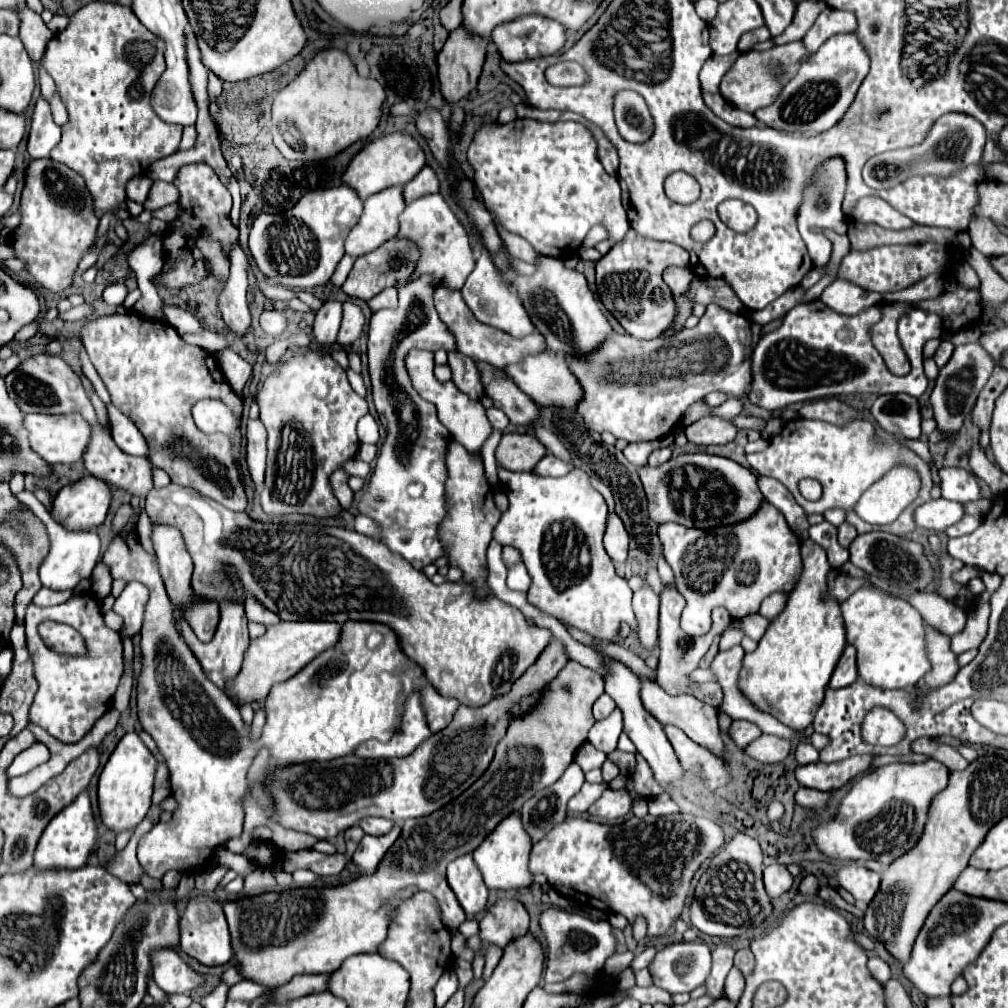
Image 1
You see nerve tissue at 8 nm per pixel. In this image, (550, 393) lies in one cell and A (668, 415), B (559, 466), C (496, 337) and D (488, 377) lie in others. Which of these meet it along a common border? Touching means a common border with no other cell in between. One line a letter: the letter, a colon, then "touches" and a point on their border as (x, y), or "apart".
A: touches (578, 381)
B: apart
C: touches (525, 358)
D: touches (524, 392)

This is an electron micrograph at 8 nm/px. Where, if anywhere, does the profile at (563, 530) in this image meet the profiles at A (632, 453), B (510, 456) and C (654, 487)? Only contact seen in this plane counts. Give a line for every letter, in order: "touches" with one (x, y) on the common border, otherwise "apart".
A: apart
B: touches (513, 470)
C: apart

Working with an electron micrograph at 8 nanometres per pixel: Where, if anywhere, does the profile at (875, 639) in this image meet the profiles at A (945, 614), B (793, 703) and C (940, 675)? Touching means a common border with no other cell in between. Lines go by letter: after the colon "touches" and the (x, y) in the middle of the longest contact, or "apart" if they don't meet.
A: touches (915, 609)
B: touches (843, 623)
C: touches (926, 655)

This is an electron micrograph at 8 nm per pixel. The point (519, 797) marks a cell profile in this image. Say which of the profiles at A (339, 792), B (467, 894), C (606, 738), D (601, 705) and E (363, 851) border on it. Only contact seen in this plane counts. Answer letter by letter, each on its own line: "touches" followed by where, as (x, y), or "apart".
A: touches (469, 786)
B: touches (448, 883)
C: touches (590, 729)
D: touches (592, 707)
E: touches (385, 854)

